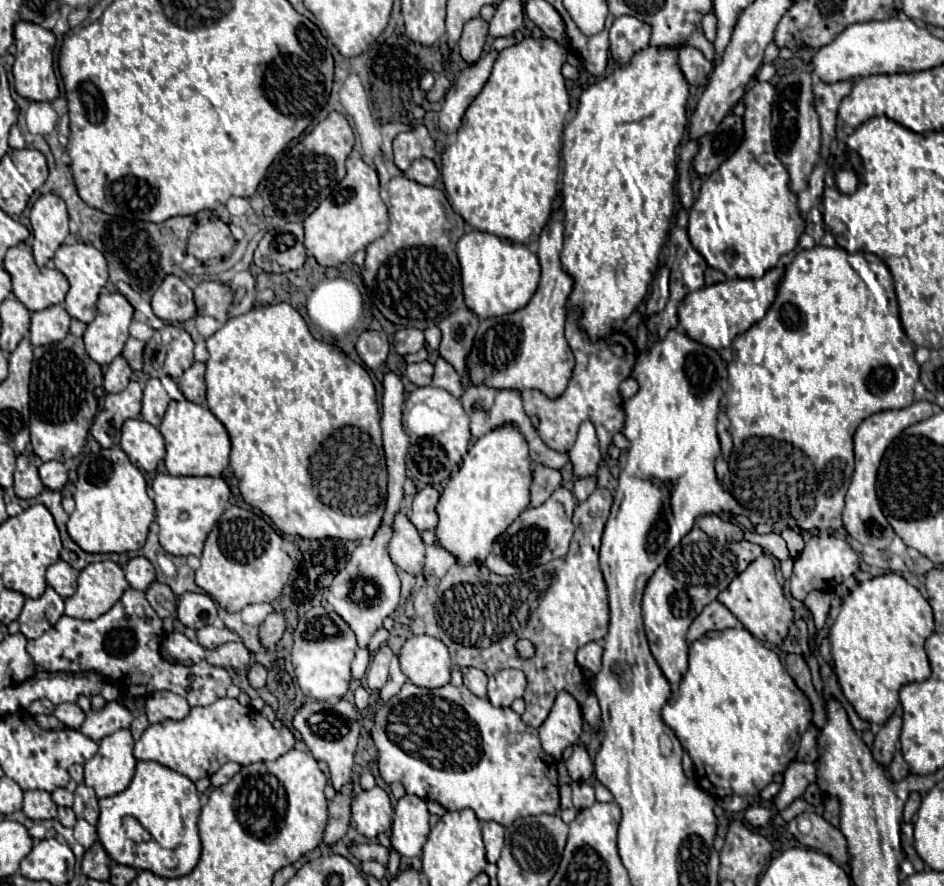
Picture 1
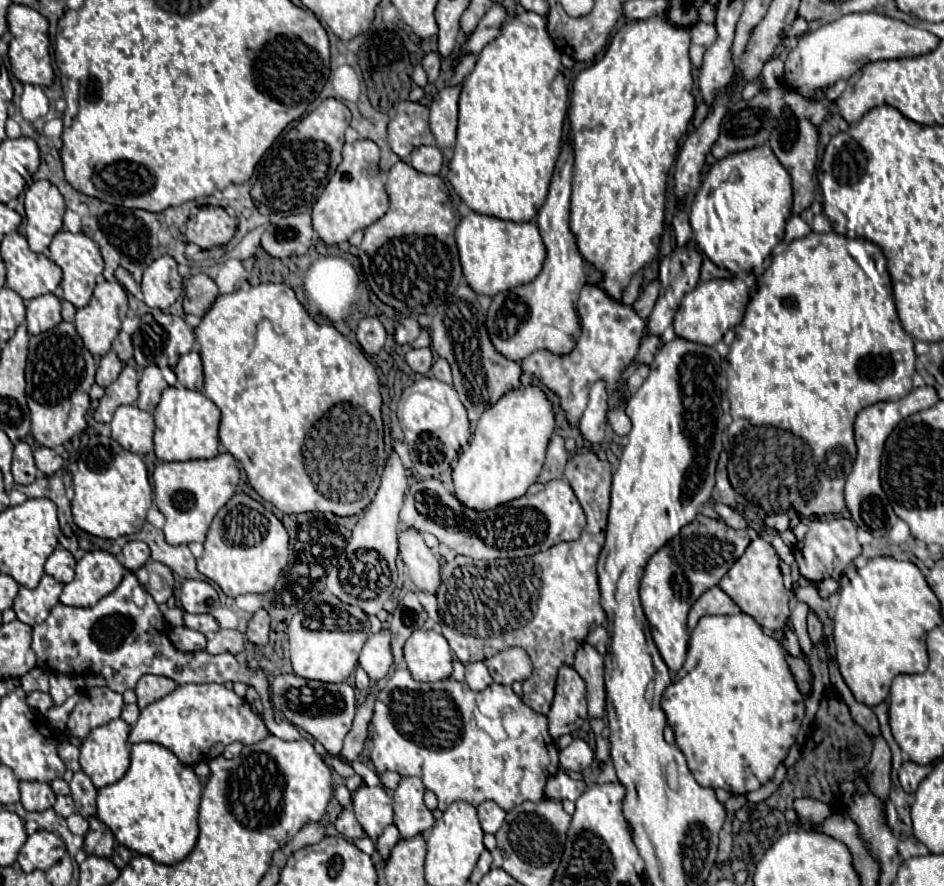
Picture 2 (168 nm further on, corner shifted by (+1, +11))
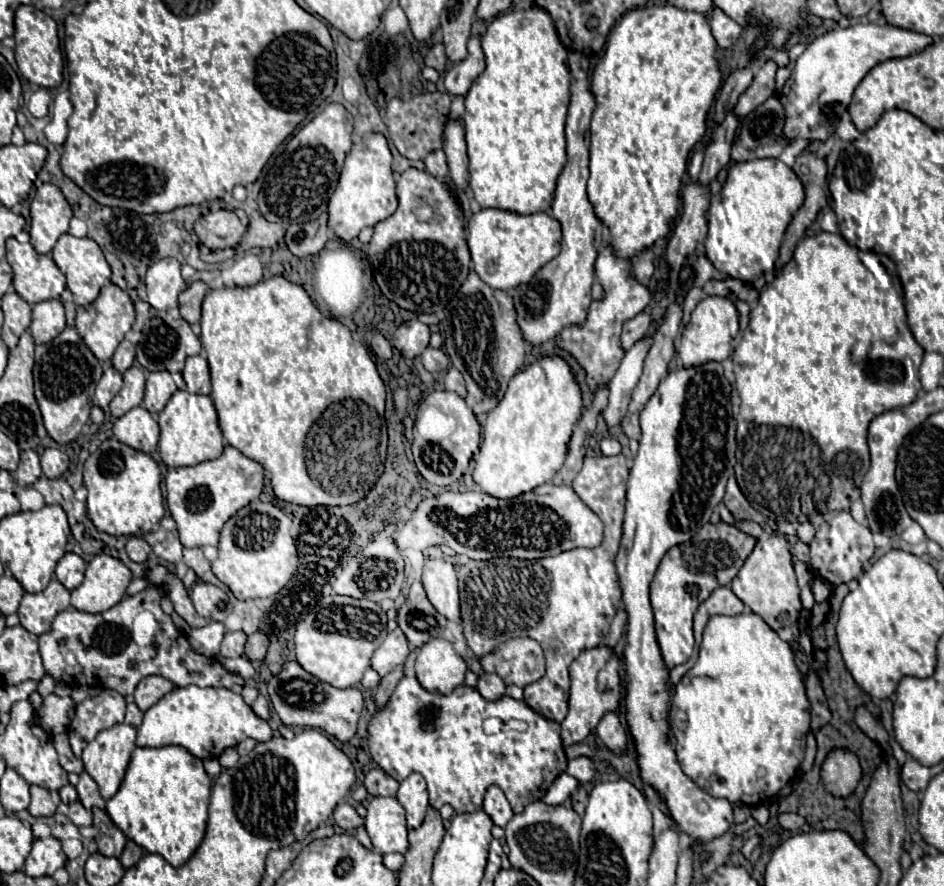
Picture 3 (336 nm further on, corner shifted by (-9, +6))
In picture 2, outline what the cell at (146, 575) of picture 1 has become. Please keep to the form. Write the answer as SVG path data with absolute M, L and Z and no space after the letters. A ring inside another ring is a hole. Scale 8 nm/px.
M138 540L124 544L124 548L122 548L122 564L124 564L128 570L136 572L136 570L142 568L148 560L150 560L150 548L148 548L148 544L138 542Z

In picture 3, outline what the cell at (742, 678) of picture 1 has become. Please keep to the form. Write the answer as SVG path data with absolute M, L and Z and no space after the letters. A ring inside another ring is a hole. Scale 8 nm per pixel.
M752 611L736 617L710 617L698 661L674 689L668 723L676 737L678 763L700 789L744 805L758 805L774 797L800 769L810 733L810 703L790 645Z

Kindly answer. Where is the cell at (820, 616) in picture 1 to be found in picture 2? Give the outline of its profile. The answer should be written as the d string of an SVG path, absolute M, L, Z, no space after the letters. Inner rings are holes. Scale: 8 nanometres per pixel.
M814 613L807 616L807 632L813 644L823 643L823 624Z

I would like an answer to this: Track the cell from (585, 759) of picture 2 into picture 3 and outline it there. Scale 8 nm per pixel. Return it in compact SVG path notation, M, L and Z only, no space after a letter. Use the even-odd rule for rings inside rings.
M576 757L576 759L568 761L566 773L568 773L570 777L574 777L578 783L588 783L588 781L594 779L596 769L594 769L592 759L588 759L588 757Z

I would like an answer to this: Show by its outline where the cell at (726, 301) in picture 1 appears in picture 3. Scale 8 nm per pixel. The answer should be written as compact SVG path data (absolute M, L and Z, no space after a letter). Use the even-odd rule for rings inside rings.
M706 297L692 311L690 323L682 331L678 355L684 367L704 365L704 361L724 361L732 353L732 339L738 333L738 311L726 297Z

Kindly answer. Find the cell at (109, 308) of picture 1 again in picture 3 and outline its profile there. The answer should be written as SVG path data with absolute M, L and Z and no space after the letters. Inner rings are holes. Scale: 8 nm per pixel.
M108 283L100 289L100 295L96 301L92 301L86 307L76 307L76 331L82 337L82 341L88 345L88 349L98 357L98 361L108 361L118 347L118 343L124 339L124 335L130 331L134 323L134 305L126 291L122 291L118 285Z

